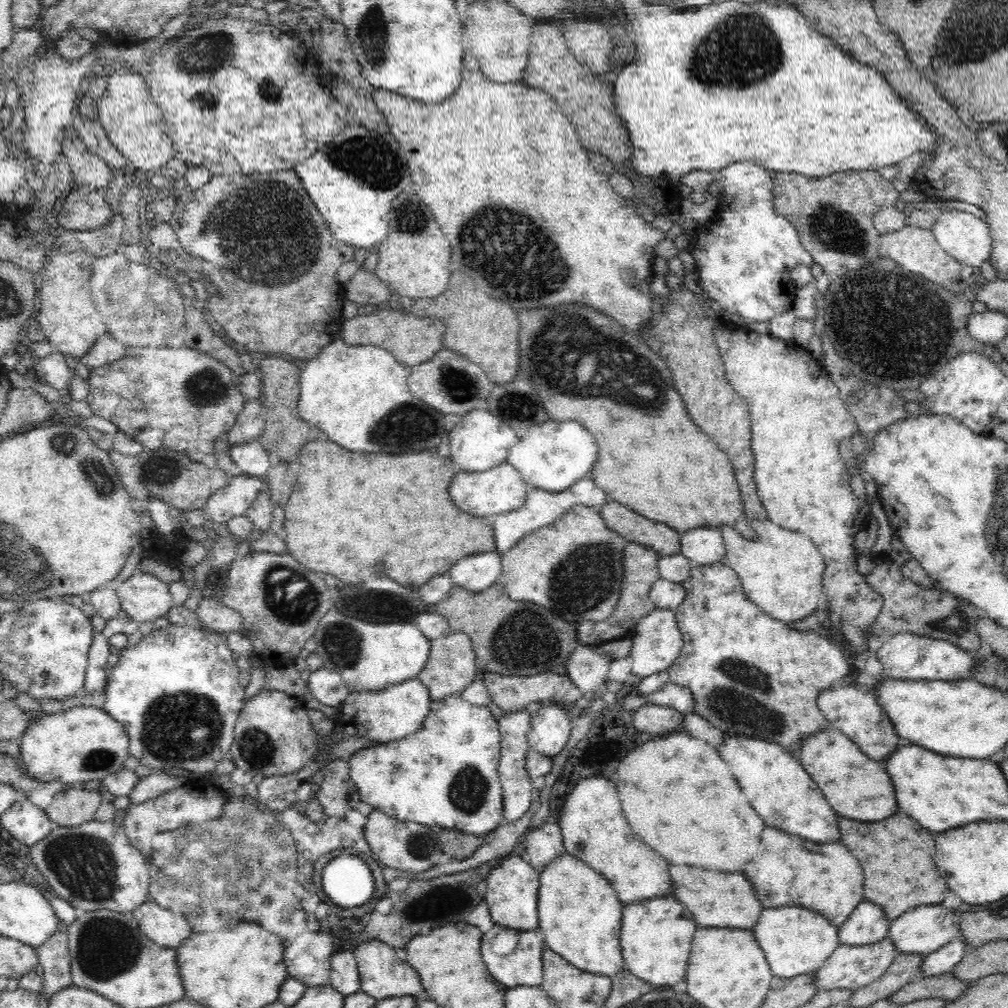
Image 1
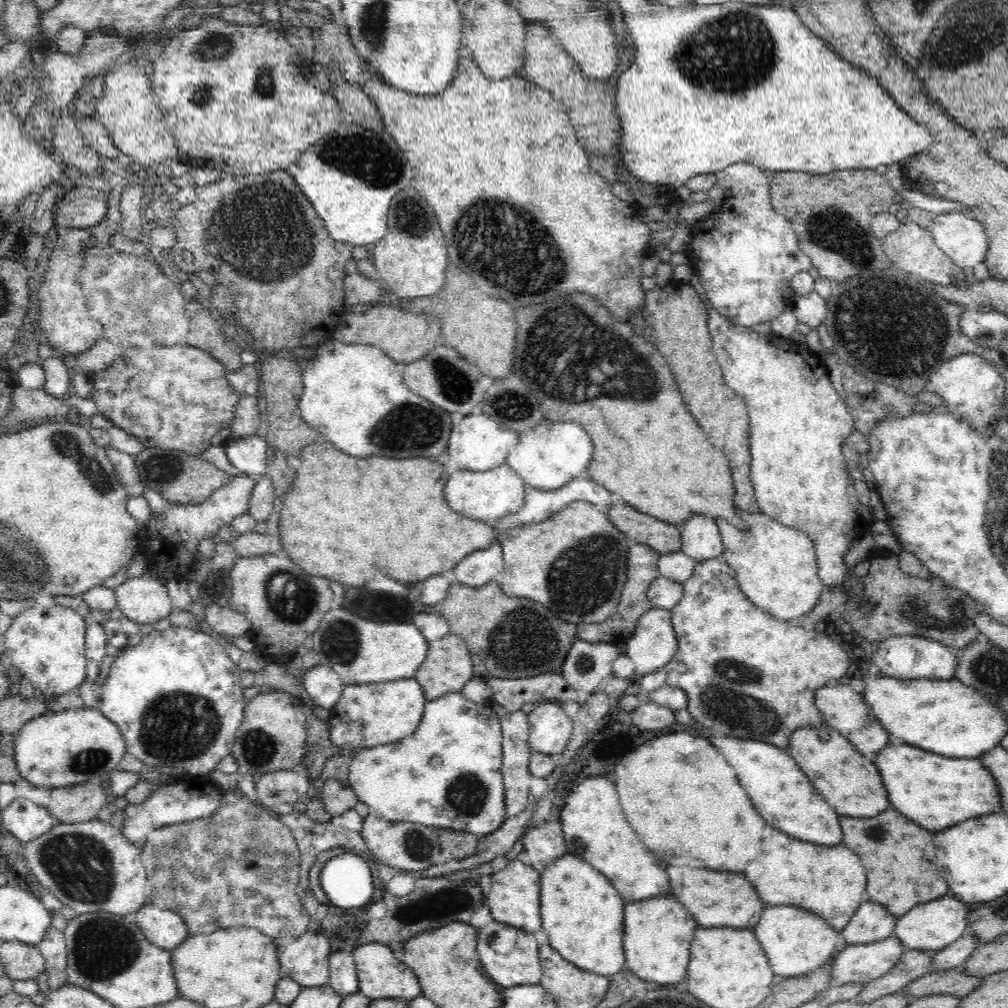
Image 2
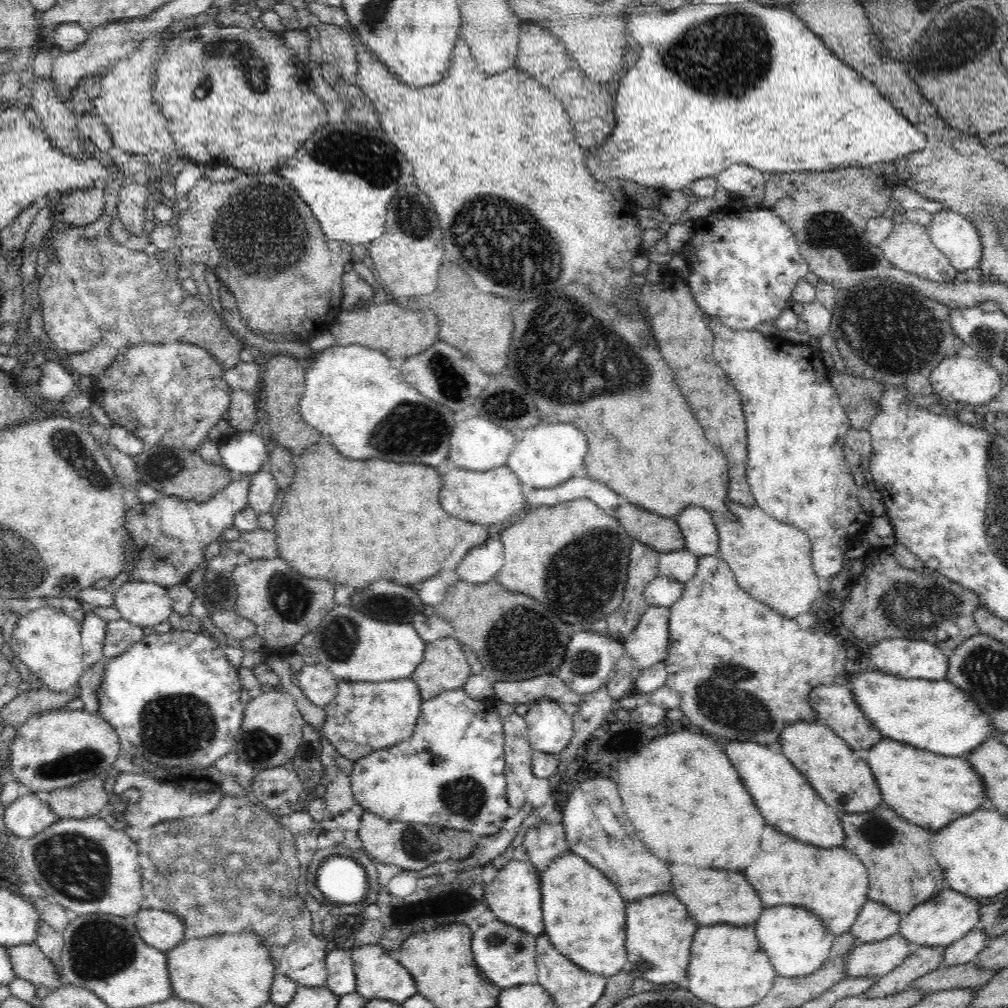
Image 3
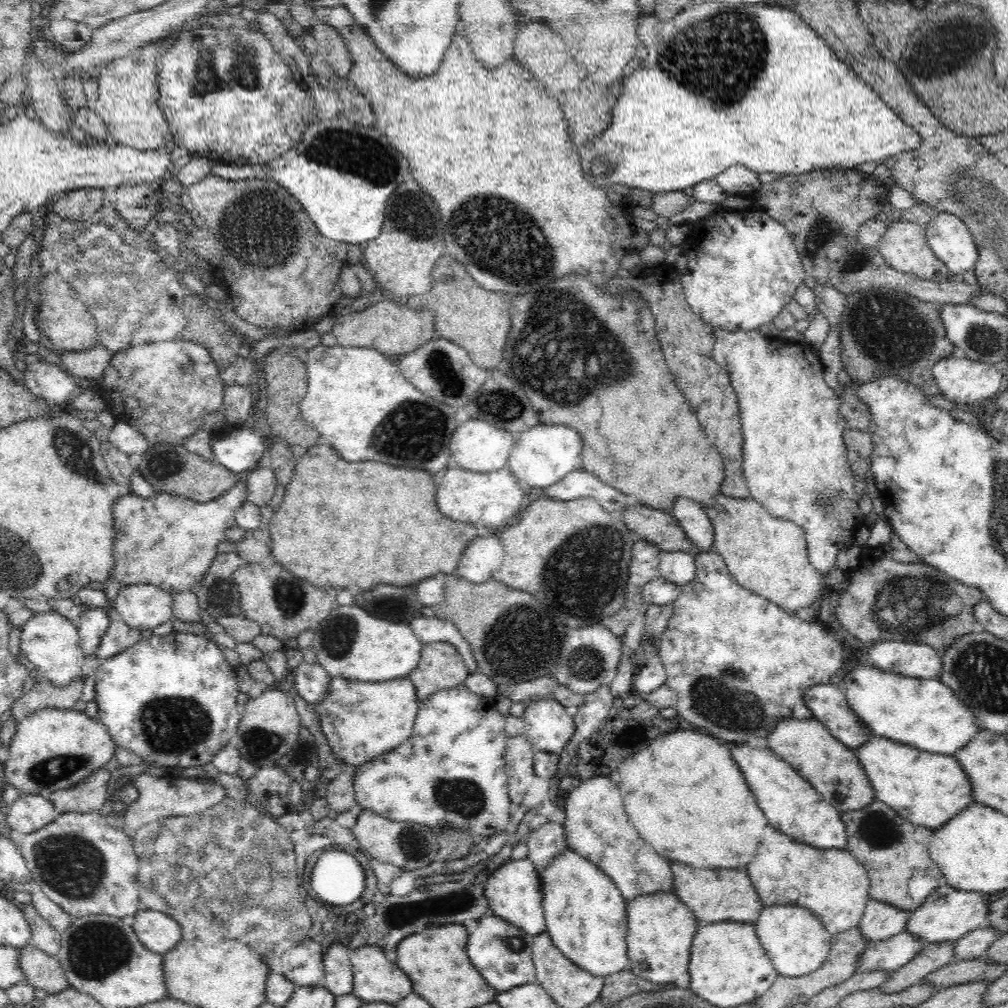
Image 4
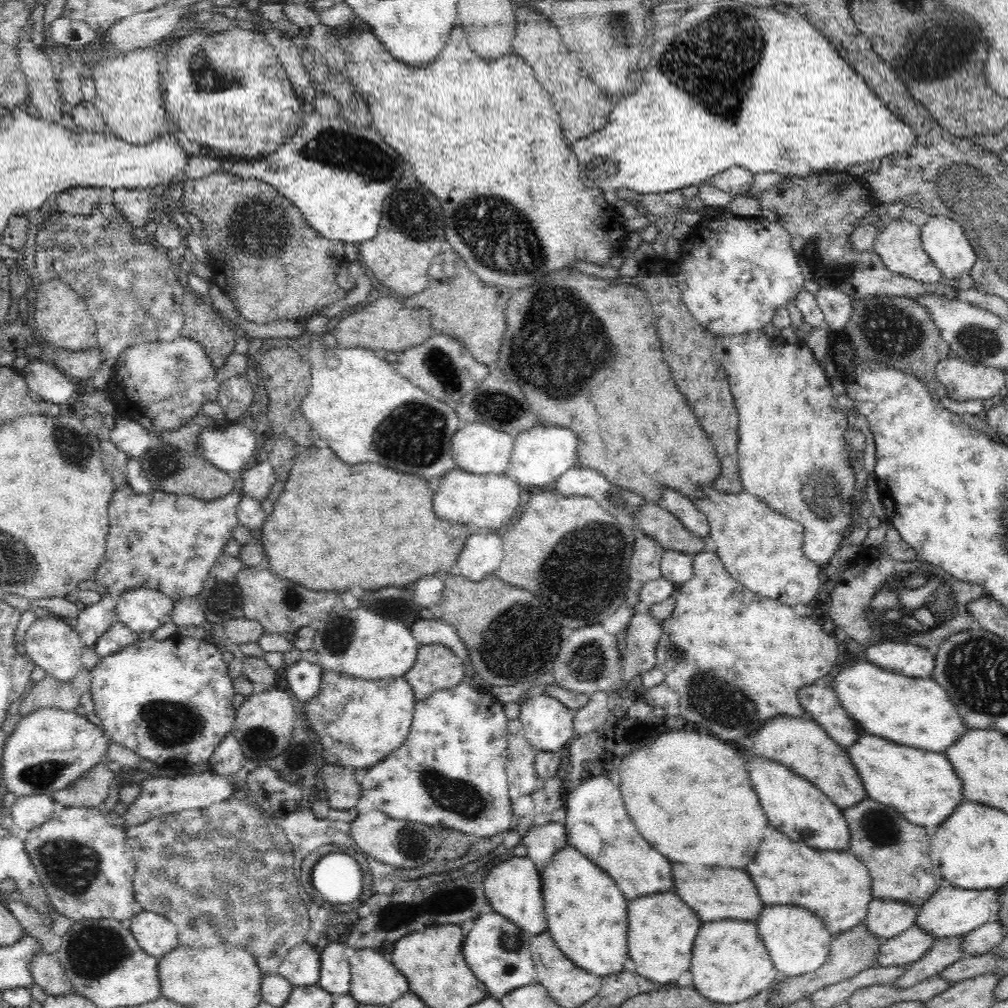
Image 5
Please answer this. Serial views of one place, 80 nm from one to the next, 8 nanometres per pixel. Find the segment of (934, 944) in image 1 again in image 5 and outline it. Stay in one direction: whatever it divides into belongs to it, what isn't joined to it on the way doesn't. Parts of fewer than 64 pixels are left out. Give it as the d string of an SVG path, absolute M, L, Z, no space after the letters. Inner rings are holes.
M954 885L939 888L920 906L914 924L936 939L966 935L983 924L998 919L998 912L1000 912L998 898L1000 896L997 888L985 888L977 891L967 891Z

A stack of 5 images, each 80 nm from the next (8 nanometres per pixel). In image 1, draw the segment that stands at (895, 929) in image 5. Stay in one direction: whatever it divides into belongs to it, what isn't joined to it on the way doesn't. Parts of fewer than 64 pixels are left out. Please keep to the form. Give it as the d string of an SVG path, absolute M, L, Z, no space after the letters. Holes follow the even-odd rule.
M864 900L838 927L838 936L842 945L872 944L888 937L890 924L891 920L886 917L883 908Z

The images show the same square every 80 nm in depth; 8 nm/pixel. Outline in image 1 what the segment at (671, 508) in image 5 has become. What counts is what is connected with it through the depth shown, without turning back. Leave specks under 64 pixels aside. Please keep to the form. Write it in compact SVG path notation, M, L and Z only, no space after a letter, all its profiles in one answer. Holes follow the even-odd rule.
M716 526L692 528L681 536L681 553L697 564L724 562L726 550L721 530Z

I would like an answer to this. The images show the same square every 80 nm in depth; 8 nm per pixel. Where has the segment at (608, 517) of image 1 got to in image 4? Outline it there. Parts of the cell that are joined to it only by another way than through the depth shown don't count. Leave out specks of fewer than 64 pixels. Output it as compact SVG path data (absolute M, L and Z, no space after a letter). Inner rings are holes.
M632 504L621 515L625 526L662 551L698 553L687 533L670 512L648 505Z

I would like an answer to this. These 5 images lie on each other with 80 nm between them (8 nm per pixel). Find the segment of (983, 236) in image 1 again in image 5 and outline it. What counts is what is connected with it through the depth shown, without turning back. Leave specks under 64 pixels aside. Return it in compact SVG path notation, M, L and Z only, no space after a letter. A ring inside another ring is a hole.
M932 216L921 227L921 243L932 262L945 278L960 278L977 259L962 226L944 216Z

